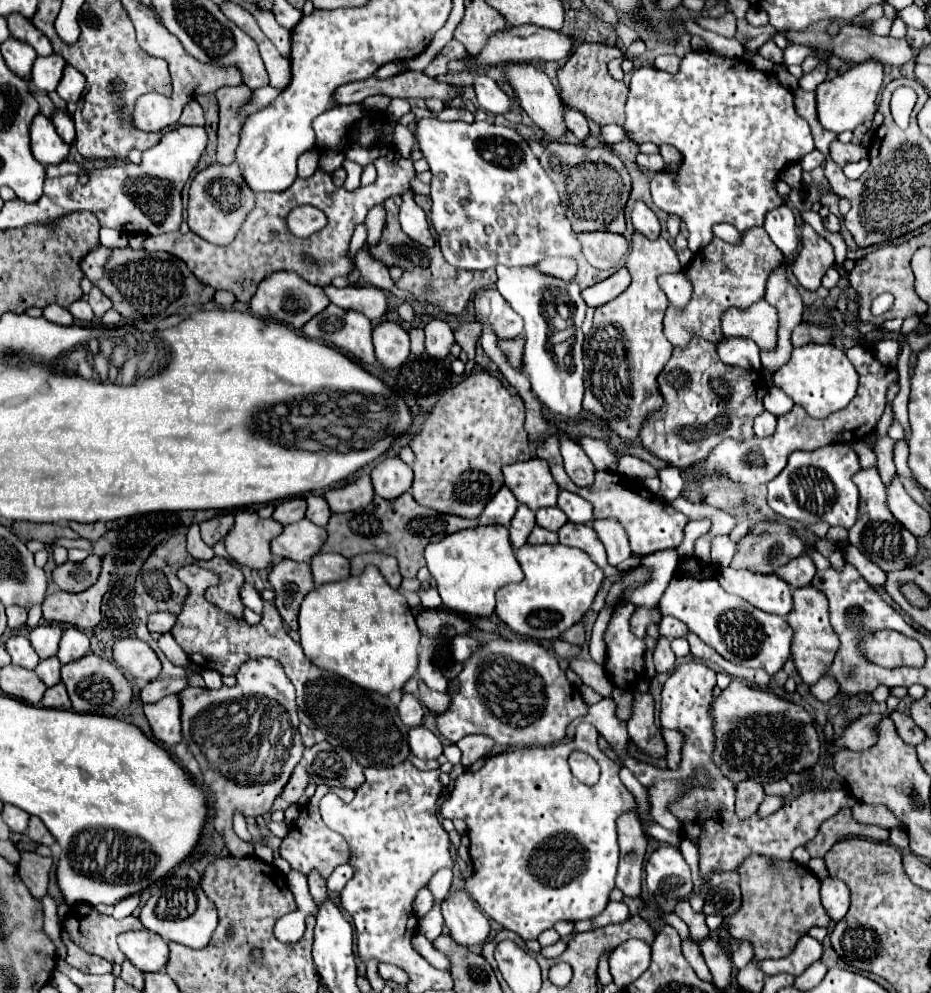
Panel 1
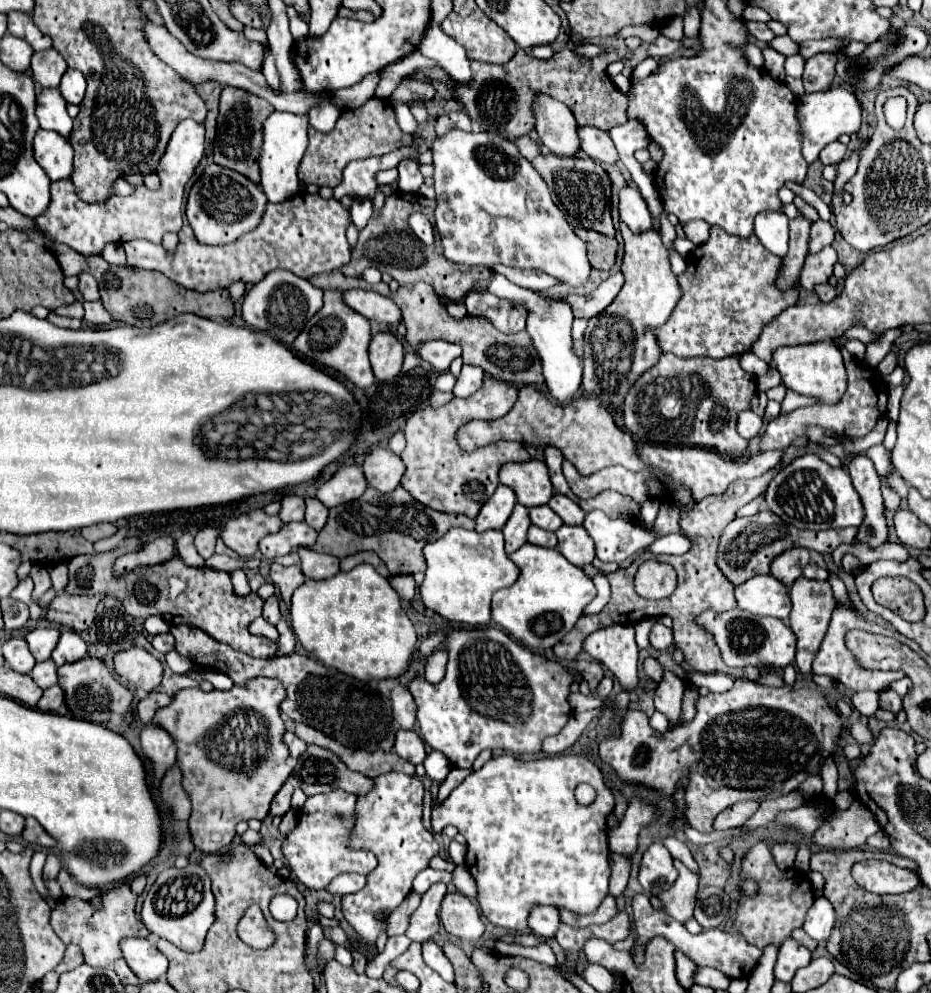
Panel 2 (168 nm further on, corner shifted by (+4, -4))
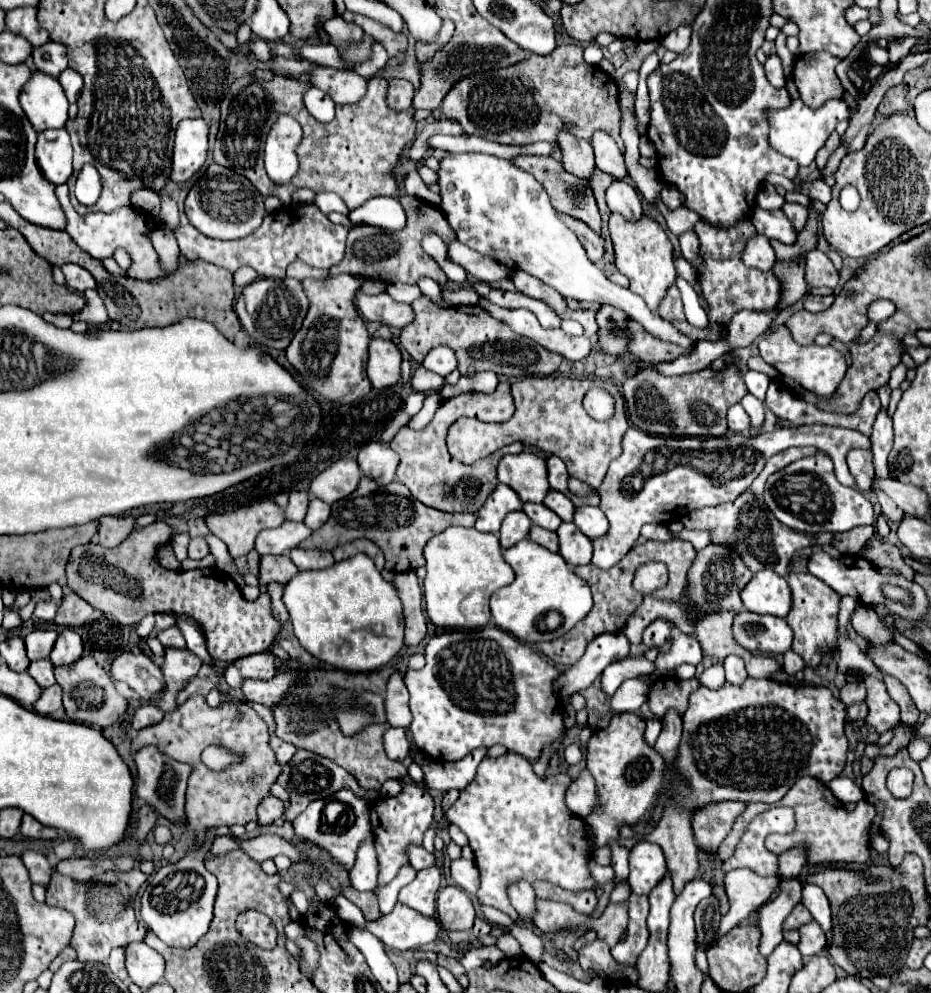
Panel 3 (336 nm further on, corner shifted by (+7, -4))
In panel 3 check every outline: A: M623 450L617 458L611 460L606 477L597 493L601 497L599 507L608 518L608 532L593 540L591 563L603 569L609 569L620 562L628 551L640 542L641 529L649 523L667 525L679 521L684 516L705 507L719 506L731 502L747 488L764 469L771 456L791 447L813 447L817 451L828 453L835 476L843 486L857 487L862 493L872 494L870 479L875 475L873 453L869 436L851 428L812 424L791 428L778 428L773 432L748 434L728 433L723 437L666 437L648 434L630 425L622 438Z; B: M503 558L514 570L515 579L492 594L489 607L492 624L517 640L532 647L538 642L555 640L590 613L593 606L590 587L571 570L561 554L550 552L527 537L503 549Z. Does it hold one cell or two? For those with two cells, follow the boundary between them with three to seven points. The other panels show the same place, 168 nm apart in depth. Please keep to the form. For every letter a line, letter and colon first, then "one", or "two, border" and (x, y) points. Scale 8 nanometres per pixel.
A: two, border (870, 449), (853, 447), (845, 456), (847, 468), (857, 486)
B: one

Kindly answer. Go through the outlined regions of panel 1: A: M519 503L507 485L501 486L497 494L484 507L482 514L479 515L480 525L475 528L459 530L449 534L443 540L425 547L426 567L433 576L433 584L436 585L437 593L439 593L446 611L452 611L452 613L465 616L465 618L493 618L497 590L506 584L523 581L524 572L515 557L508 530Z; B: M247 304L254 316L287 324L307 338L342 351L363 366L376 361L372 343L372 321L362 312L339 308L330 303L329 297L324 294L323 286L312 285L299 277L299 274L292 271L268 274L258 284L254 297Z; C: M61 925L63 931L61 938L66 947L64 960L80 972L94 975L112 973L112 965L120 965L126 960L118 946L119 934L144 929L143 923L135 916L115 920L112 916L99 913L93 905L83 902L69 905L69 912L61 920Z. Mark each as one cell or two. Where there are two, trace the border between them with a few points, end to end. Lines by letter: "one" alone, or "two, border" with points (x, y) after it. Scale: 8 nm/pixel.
A: two, border (480, 525), (499, 523), (507, 527)
B: two, border (330, 303), (314, 315), (299, 331)
C: two, border (63, 931), (75, 944), (89, 953), (103, 957), (112, 964)

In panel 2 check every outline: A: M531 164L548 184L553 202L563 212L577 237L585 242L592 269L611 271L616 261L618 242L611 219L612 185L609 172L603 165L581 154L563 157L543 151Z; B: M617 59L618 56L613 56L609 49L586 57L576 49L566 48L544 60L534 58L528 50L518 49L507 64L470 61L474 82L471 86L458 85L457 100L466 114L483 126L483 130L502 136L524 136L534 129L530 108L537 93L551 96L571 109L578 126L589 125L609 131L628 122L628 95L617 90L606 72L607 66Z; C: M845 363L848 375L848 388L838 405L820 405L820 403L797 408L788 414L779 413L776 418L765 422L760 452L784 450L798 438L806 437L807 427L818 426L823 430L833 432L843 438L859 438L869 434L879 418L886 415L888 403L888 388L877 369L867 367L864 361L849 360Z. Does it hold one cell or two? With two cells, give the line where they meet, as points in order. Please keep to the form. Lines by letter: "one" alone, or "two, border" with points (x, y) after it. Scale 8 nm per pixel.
A: two, border (574, 229), (582, 227), (614, 237)
B: one
C: one

